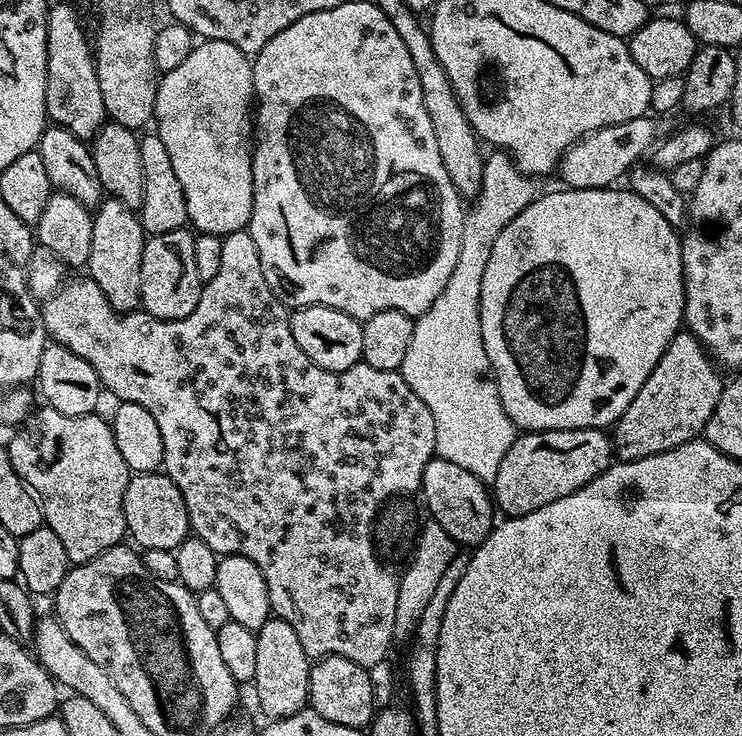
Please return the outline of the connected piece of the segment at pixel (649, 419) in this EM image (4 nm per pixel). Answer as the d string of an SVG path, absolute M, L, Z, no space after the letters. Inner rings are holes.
M687 330L677 332L670 346L666 346L666 354L658 358L658 366L650 370L650 378L642 382L642 390L638 390L634 402L626 406L610 429L615 459L623 462L646 458L697 439L706 422L710 422L714 406L718 406L725 385L719 374L717 365L696 337Z

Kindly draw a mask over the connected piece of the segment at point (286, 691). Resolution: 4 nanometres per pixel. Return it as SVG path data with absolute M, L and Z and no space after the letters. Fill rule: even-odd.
M269 618L261 628L255 629L258 651L254 657L254 674L256 675L256 700L262 711L272 720L281 720L295 712L301 712L308 704L308 687L312 664L298 642L290 622Z

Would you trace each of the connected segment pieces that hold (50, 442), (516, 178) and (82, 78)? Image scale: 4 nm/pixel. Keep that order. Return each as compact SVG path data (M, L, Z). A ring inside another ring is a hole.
M40 406L13 432L6 441L10 462L39 500L44 524L58 534L69 565L90 562L125 539L124 495L130 473L105 417L67 416Z
M496 150L491 154L493 156L489 155L484 161L480 193L471 201L472 208L470 204L464 217L462 246L458 246L458 262L454 262L454 270L450 273L450 279L447 280L446 286L442 286L442 294L438 294L438 298L434 298L434 306L430 306L430 310L426 310L422 315L415 317L412 325L412 337L410 338L410 350L406 350L406 358L398 370L401 378L410 386L410 390L414 390L414 394L418 394L418 398L422 398L422 402L426 402L426 410L430 410L430 418L434 418L436 456L446 462L454 462L458 466L462 466L462 470L470 470L470 474L474 474L474 478L485 482L491 482L498 474L498 466L502 466L502 458L506 458L506 450L510 450L510 446L516 441L518 429L516 425L510 422L506 410L502 410L502 398L498 398L498 386L492 378L492 367L490 366L488 355L482 342L482 326L480 325L482 274L486 274L486 262L490 262L490 250L494 250L494 242L498 242L498 234L502 234L502 230L506 230L506 226L510 226L510 222L514 222L514 218L518 218L518 214L522 214L522 210L526 210L526 206L530 206L530 202L534 202L538 195L538 189L536 189L537 181L533 179L533 177L526 175L526 173L512 161L512 157L509 156L507 152Z
M53 3L48 9L46 22L46 110L53 125L70 130L80 140L91 141L106 123L102 106L102 89L98 87L98 74L94 59L94 48L90 36L84 33L76 12L68 4Z

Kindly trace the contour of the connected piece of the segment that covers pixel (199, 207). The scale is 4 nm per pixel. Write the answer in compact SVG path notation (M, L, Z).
M201 39L175 70L159 77L154 132L162 138L162 142L166 142L170 163L174 165L174 175L182 185L182 194L186 194L188 224L197 233L214 234L223 238L247 229L254 202L253 108L252 60L242 50L238 50L238 46L230 46L230 42Z

